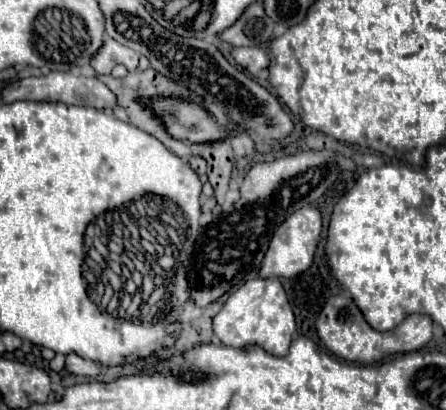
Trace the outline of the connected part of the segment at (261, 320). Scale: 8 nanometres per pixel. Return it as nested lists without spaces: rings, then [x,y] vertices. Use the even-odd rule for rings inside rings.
[[[277,278],[247,280],[227,298],[221,312],[213,318],[213,330],[225,346],[255,344],[273,356],[285,356],[295,332],[295,316],[281,282]]]

